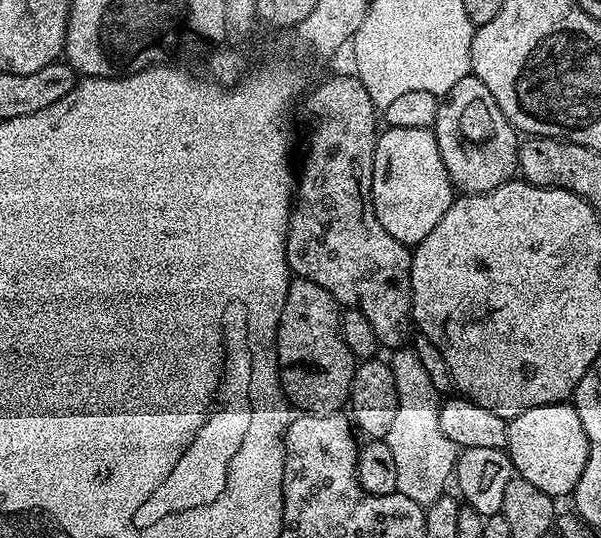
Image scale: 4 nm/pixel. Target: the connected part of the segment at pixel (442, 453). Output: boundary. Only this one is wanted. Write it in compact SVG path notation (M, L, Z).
M404 345L393 350L391 355L390 366L394 373L394 385L398 385L398 409L394 422L390 424L390 433L386 442L390 445L390 453L394 457L394 470L398 472L396 489L399 494L410 497L410 501L419 503L426 509L449 490L450 480L456 470L458 448L450 441L450 437L446 437L446 433L442 433L442 425L438 421L442 399L434 389L434 381L430 381L430 376L422 366L418 353L411 346Z

